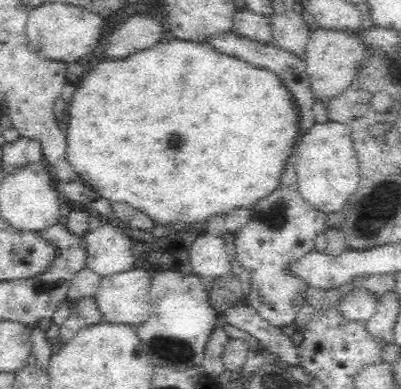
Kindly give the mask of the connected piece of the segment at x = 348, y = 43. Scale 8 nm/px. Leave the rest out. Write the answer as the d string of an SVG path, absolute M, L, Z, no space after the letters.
M317 29L310 32L303 56L300 58L304 64L304 76L312 101L326 104L332 97L338 95L353 78L360 61L362 48L359 43L359 33L347 36L340 32Z

